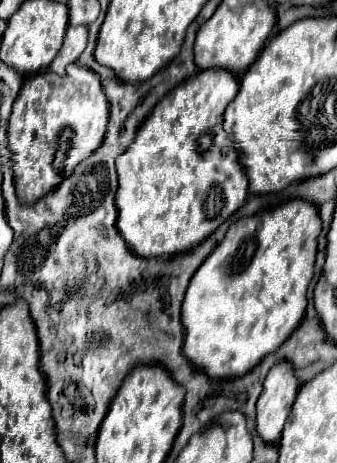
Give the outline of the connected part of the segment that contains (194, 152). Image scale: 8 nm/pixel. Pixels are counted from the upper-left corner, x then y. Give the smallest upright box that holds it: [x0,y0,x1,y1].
[117,70,247,258]

